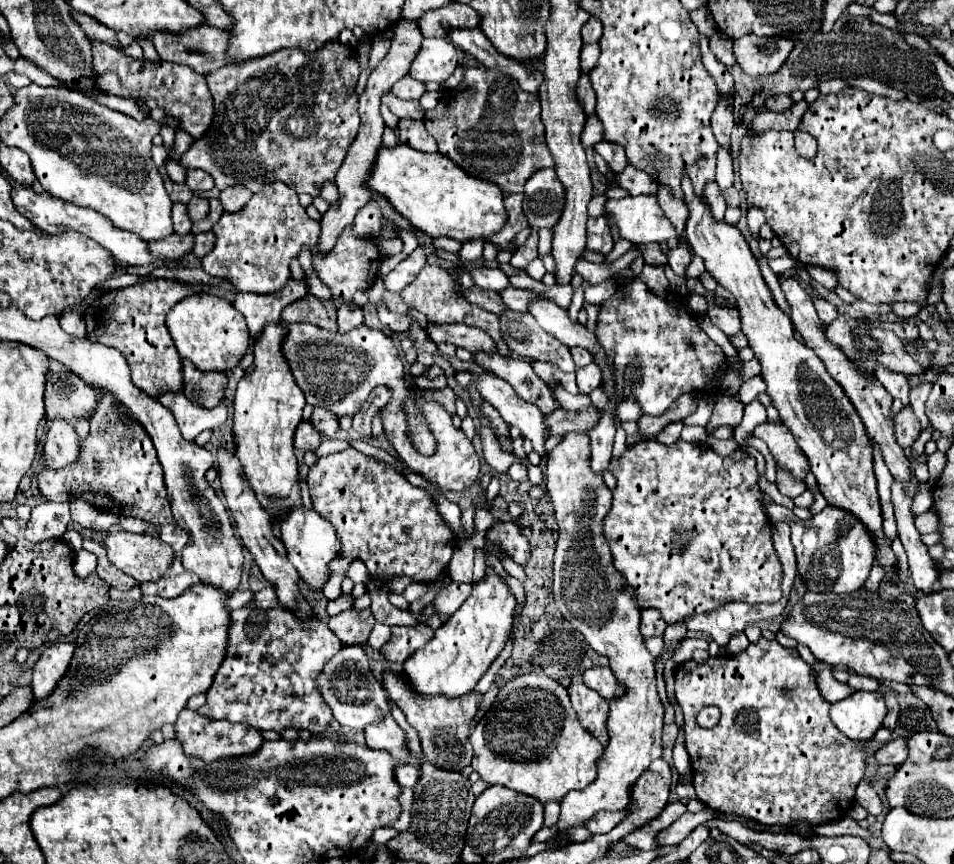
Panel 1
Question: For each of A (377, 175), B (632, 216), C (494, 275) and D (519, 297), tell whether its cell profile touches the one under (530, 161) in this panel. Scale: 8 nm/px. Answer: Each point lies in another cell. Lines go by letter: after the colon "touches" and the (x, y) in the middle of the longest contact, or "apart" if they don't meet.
A: touches (469, 174)
B: apart
C: apart
D: apart

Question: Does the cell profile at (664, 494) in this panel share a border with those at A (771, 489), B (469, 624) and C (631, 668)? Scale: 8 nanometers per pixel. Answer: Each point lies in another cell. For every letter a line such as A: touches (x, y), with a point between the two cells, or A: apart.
A: touches (759, 485)
B: apart
C: touches (612, 557)

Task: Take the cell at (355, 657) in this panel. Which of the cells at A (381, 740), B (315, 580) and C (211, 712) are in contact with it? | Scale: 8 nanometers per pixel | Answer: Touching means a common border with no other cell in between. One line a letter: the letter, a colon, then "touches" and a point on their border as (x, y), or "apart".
A: touches (375, 722)
B: apart
C: touches (316, 683)

